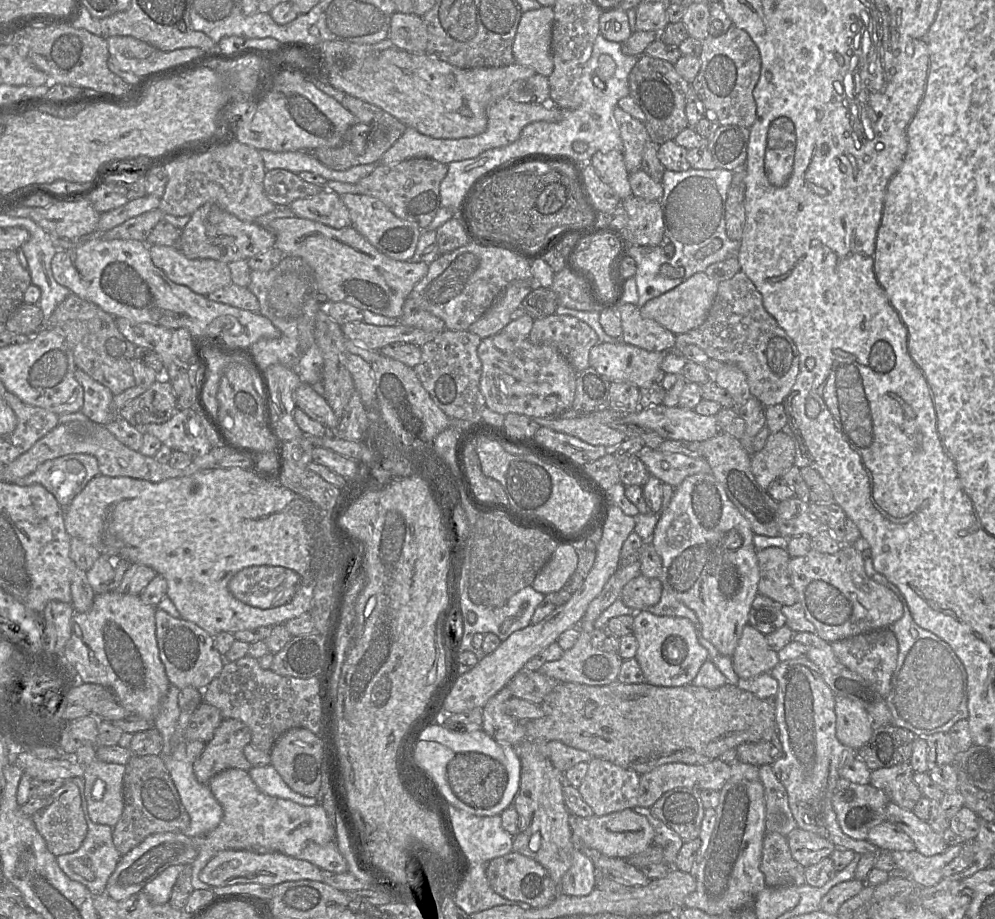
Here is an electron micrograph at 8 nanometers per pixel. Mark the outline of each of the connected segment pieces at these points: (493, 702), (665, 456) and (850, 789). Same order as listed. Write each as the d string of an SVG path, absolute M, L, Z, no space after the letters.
M509 685L502 688L482 708L482 729L496 741L518 747L525 739L524 722L507 714L505 703L512 697Z
M644 446L637 454L650 475L670 484L673 488L683 480L699 473L711 473L711 467L704 457L690 457L683 453L667 453Z
M839 778L832 796L832 807L842 832L855 840L867 839L868 832L886 821L889 798L870 784L860 785Z

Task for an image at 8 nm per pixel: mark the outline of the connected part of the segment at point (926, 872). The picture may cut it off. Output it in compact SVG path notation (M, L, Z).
M960 844L950 846L943 853L928 857L916 850L890 853L896 865L896 873L900 873L920 887L932 887L943 879L943 868L959 855L961 849Z

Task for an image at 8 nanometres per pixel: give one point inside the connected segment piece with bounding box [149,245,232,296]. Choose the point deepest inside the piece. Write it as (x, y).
(203, 276)

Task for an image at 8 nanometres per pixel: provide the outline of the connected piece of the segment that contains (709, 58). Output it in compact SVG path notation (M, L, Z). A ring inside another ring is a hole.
M734 24L723 34L702 41L700 70L692 82L705 108L705 117L720 125L750 128L756 119L757 105L753 97L761 72L760 51L751 37Z

